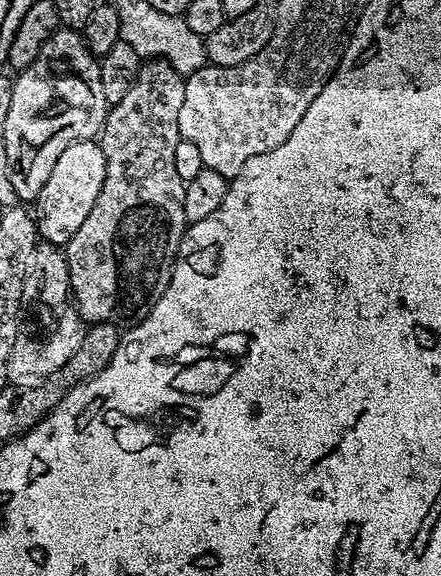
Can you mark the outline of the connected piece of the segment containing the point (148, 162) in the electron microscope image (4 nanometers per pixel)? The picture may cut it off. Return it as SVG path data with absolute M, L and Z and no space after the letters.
M148 59L140 63L139 73L129 86L129 94L121 102L110 105L107 121L103 124L101 143L105 154L105 182L89 218L69 238L65 245L69 282L74 307L88 325L114 324L130 326L140 324L157 306L157 298L169 286L175 255L189 225L185 218L185 182L173 170L173 150L177 150L181 102L185 102L184 77L168 60Z

